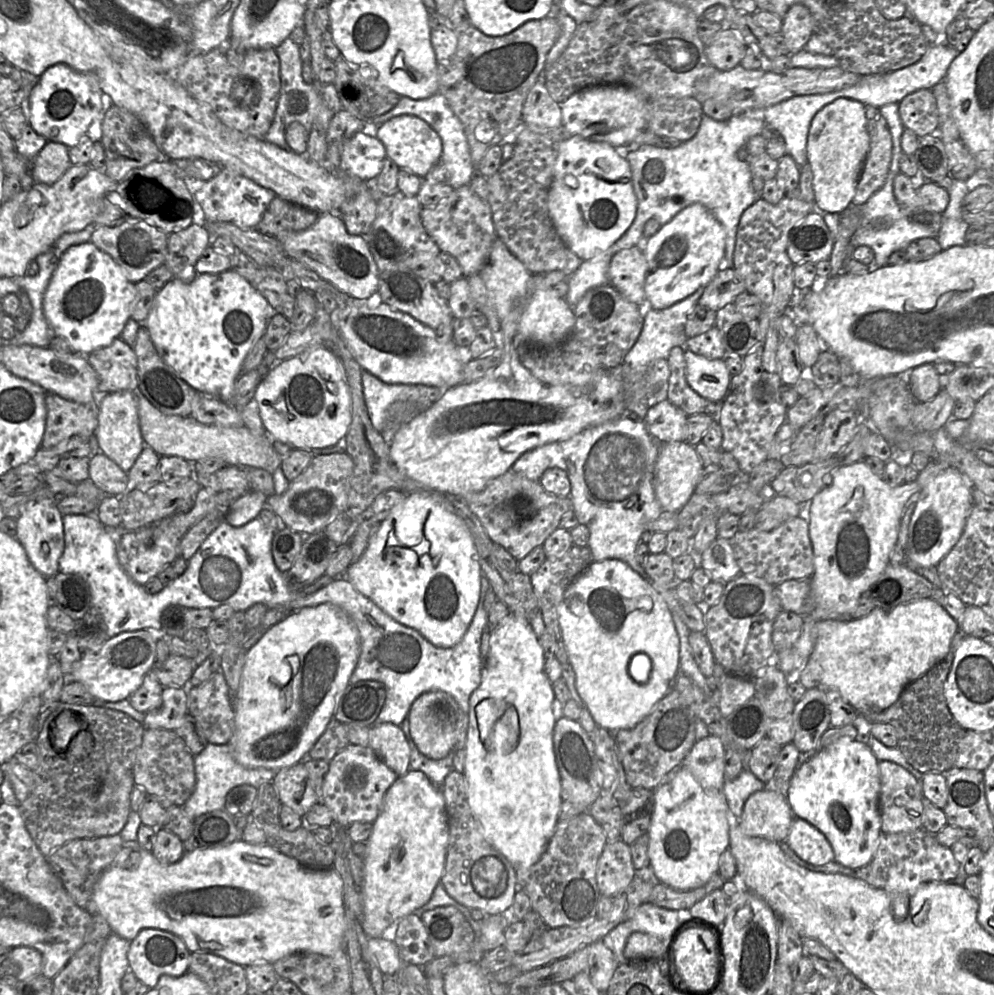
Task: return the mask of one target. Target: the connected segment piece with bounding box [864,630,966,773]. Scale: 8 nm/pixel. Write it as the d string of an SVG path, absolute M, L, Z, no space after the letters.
M959 630L952 640L947 656L923 676L909 683L891 706L875 714L864 715L872 723L887 723L895 728L897 747L906 761L921 773L945 773L954 767L959 742L966 733L951 714L943 692L955 651L964 636Z

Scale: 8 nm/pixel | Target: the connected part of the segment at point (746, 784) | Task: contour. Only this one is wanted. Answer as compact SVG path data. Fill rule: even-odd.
M744 768L736 778L726 780L723 793L734 815L740 818L746 800L754 792L763 790L764 786L765 783L748 768Z

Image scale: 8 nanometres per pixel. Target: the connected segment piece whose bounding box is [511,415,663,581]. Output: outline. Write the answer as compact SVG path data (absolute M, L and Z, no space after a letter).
M629 415L590 427L574 435L572 438L545 444L522 454L512 465L511 470L531 480L540 480L550 468L564 470L571 483L570 499L579 523L586 525L590 531L588 547L595 561L620 559L626 562L643 578L649 579L645 568L636 558L636 549L641 535L647 531L647 524L663 512L658 501L653 479L654 468L663 443L655 439L647 431L643 419L631 419Z

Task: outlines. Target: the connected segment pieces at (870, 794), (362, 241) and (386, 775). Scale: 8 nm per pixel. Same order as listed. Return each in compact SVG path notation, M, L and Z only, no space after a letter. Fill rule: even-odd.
M845 736L816 751L808 760L799 764L789 783L787 801L794 817L805 819L819 829L830 842L835 861L854 870L868 864L873 859L878 846L881 832L878 762L867 744Z
M338 212L319 214L317 221L311 227L303 231L281 231L275 237L282 244L288 257L307 266L349 296L356 299L368 299L378 291L379 271L366 237L350 234Z
M349 743L329 761L320 789L320 801L329 809L339 827L347 828L355 822L373 823L381 810L386 791L397 777L368 746Z

